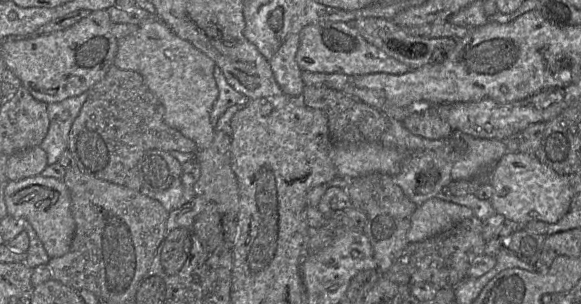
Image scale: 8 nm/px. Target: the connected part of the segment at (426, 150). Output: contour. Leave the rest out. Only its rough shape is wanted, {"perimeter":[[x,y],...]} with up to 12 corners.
{"perimeter":[[388,118],[381,143],[405,153],[392,177],[417,206],[439,198],[495,213],[474,194],[445,195],[507,153],[504,140],[412,134]]}

